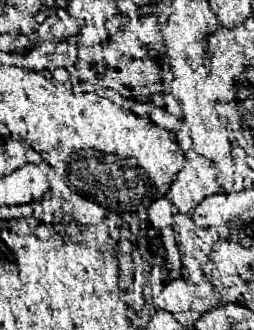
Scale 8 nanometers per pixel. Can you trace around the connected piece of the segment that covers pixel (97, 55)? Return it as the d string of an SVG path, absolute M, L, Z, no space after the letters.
M133 38L133 40L109 40L109 42L93 46L93 48L81 48L79 60L75 62L75 66L69 72L73 74L75 82L91 82L91 84L99 84L105 88L113 88L129 100L137 98L137 102L153 100L155 94L151 94L151 90L141 90L141 88L147 84L153 84L155 78L159 76L159 68L151 60L147 44L143 44L137 38Z

